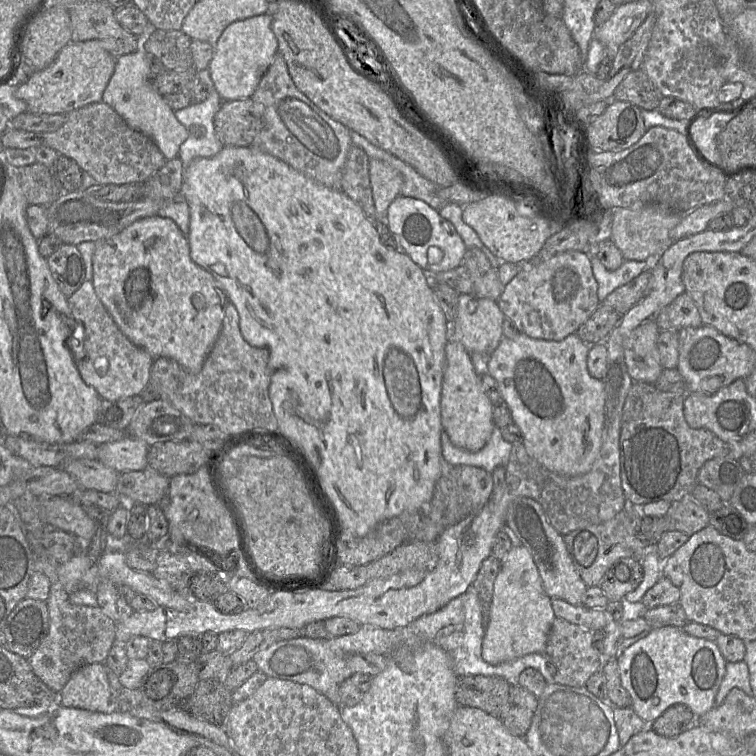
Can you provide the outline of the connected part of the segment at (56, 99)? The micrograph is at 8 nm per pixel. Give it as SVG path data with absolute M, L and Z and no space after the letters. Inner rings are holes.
M100 41L70 42L47 68L35 72L26 83L16 86L15 96L26 102L30 113L69 114L102 101L115 65L116 58L100 45Z

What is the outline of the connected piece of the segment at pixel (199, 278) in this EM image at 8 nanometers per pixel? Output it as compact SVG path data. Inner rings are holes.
M159 215L139 219L115 236L97 242L93 255L92 283L98 298L118 328L133 344L144 349L153 359L166 357L177 361L182 367L192 374L196 374L201 370L221 331L222 322L225 315L225 307L229 303L229 298L224 287L218 281L216 281L209 272L197 265L192 260L187 237L172 219L161 217ZM196 295L201 295L205 298L207 307L204 310L199 310L193 304L193 299Z

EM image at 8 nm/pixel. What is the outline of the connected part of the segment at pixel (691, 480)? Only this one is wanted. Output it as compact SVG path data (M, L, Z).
M634 381L626 397L620 433L620 474L627 503L679 502L691 498L703 464L730 454L733 446L707 429L691 428L684 417L686 395Z

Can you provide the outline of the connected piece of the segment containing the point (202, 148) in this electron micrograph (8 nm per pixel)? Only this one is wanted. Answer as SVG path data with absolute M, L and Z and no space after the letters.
M212 90L205 101L174 111L178 121L190 132L178 155L185 168L196 158L215 156L224 147L214 128L214 118L222 101L217 91Z

